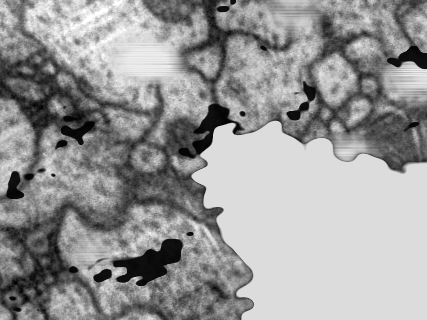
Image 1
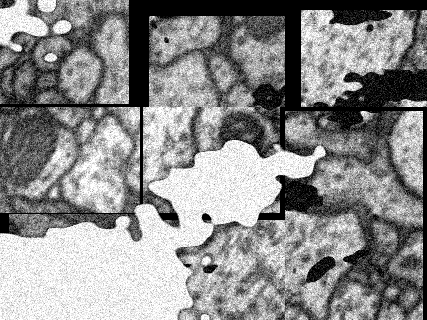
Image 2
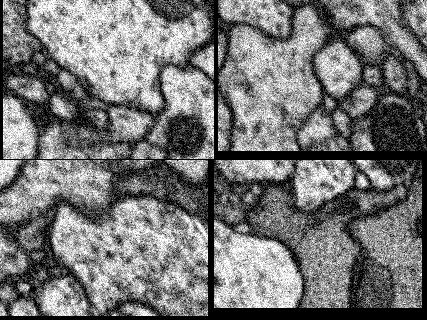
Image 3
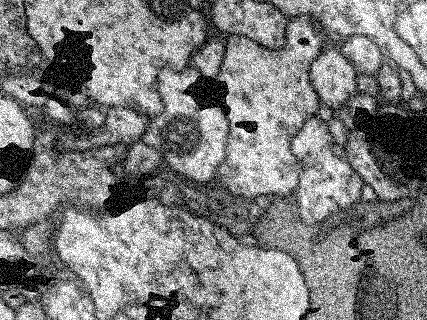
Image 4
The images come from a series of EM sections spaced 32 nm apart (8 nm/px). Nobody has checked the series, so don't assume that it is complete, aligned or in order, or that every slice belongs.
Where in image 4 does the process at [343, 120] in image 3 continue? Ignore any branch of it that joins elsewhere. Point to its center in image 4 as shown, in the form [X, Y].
[340, 134]

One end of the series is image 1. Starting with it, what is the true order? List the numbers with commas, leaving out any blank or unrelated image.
1, 3, 4, 2

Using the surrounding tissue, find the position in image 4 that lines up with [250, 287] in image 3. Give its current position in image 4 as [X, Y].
[255, 299]

